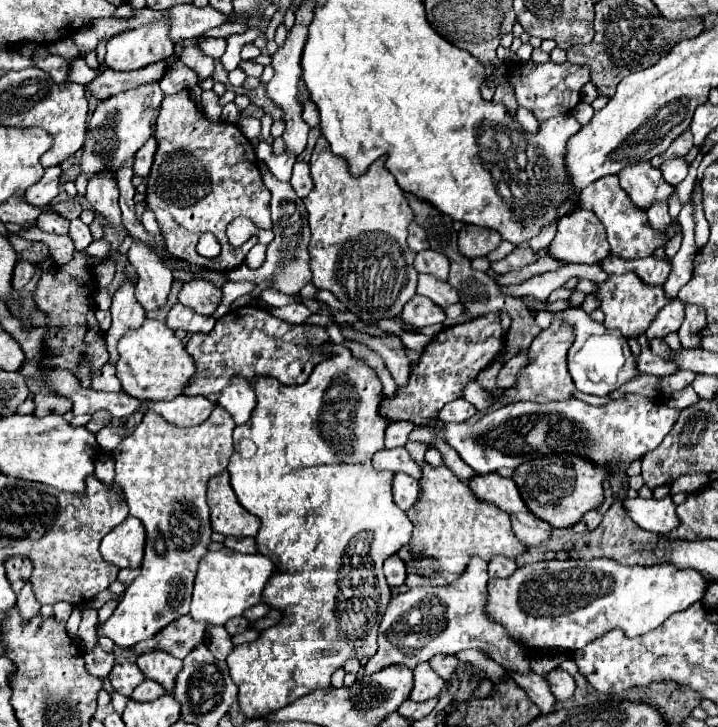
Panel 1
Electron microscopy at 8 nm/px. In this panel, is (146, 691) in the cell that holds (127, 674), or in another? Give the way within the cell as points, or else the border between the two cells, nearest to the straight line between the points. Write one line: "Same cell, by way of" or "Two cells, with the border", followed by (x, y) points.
Two cells, with the border (128, 697), (133, 693), (133, 690), (137, 688), (137, 686), (139, 686), (139, 684), (141, 684), (143, 680), (146, 679)

